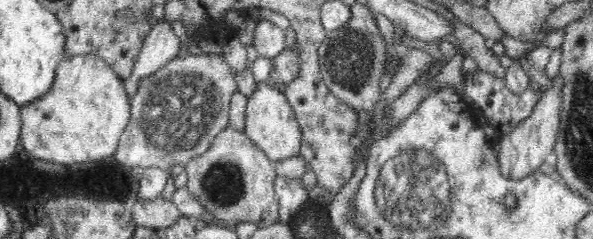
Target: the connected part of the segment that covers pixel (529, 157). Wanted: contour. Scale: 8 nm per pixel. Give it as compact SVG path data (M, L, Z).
M561 74L551 81L550 89L537 91L539 100L533 106L533 112L525 120L520 121L507 136L499 138L498 161L501 173L505 177L519 181L520 177L529 176L531 172L539 170L540 163L543 163L546 156L553 151L561 122L563 82Z

